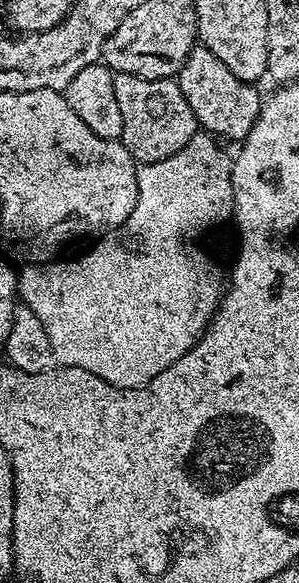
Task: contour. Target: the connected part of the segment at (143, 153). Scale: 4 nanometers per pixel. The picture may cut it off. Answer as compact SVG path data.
M114 74L114 89L123 113L123 133L120 143L132 153L138 164L163 161L187 145L198 134L199 124L187 97L173 79L141 79L138 75Z

